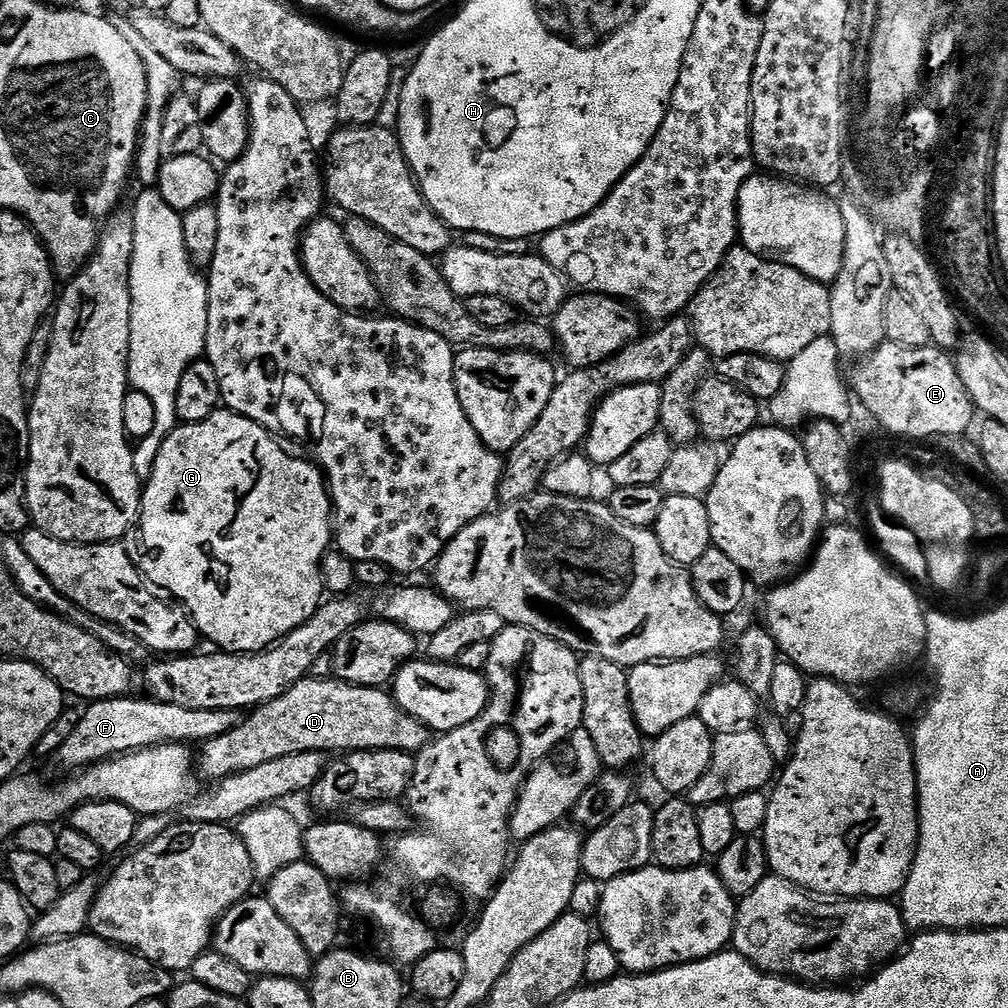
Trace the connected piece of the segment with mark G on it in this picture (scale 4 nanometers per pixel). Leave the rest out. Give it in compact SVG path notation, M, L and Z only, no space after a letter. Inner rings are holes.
M217 410L210 418L206 418L197 424L180 424L174 431L167 433L163 438L165 440L161 442L160 449L156 452L156 461L152 464L152 473L146 476L146 483L143 485L140 493L140 515L138 517L138 532L140 528L140 556L138 552L138 567L140 571L144 573L144 577L148 579L153 586L159 589L161 593L167 594L173 601L183 605L188 615L192 617L192 622L196 625L196 629L199 630L201 637L203 637L207 643L208 640L212 643L209 645L215 646L217 649L225 652L262 652L266 648L271 648L272 645L277 643L281 638L289 636L294 630L298 630L298 626L302 626L302 622L306 622L310 619L311 616L320 609L320 605L326 596L324 583L322 582L320 563L324 555L330 551L334 544L334 509L332 507L330 489L324 479L323 471L321 471L311 459L308 459L309 461L295 460L295 458L279 444L281 441L277 439L273 433L269 432L267 428L263 428L258 422L254 422L250 418L239 416L237 412Z

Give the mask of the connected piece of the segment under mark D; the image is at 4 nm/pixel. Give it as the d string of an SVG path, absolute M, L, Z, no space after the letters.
M335 678L300 680L286 694L251 709L226 734L203 741L204 749L198 752L199 775L205 781L219 782L236 772L254 770L262 762L274 762L274 758L299 752L421 752L430 742L430 730L408 713L395 695L387 696L384 691L383 687L363 688Z

